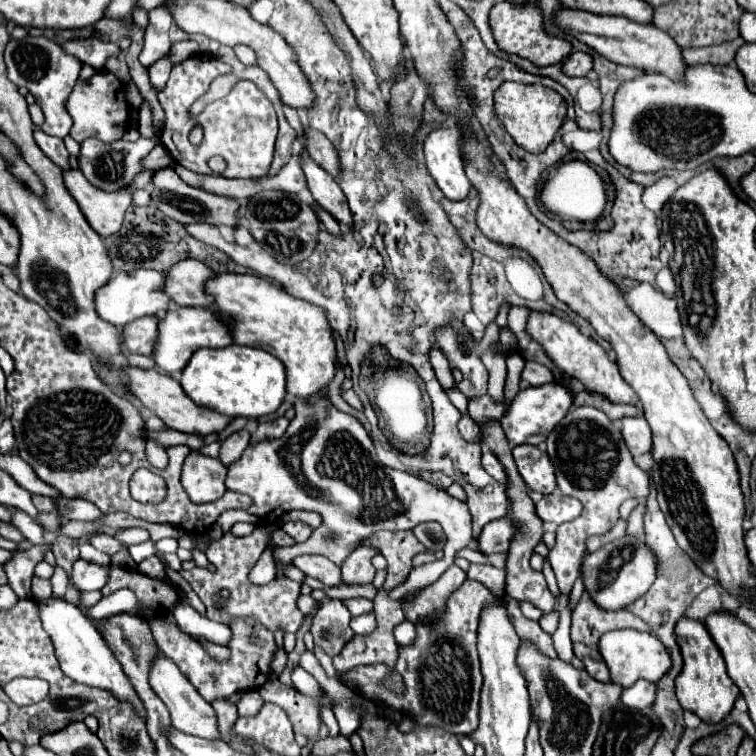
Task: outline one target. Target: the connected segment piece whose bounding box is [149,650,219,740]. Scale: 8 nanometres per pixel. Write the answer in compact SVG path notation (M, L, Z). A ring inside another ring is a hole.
M157 650L155 658L153 658L153 664L149 670L149 684L151 684L153 692L163 700L163 704L169 708L173 726L179 732L201 736L201 738L211 738L211 740L219 738L219 732L215 728L215 712L213 712L211 704L199 696L199 692L193 688L193 684L181 674L177 664L171 662L161 650Z

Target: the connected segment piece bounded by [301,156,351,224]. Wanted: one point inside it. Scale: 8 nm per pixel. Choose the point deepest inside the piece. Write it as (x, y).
(328, 194)

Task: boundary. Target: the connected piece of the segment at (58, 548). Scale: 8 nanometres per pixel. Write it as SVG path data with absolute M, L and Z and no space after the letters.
M59 536L51 544L51 550L57 558L57 564L67 572L69 584L71 584L71 568L73 568L73 562L79 560L79 540L69 536Z

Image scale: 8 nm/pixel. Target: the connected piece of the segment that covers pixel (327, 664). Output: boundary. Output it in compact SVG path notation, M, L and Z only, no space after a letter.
M315 646L315 656L317 656L317 660L321 662L321 666L325 668L325 672L329 674L329 676L335 676L335 668L333 668L333 662L331 662L331 656L327 656L319 646Z

